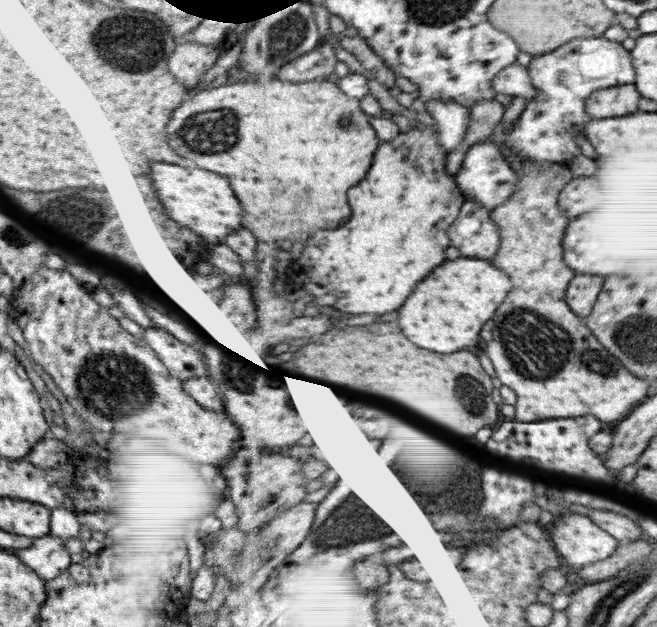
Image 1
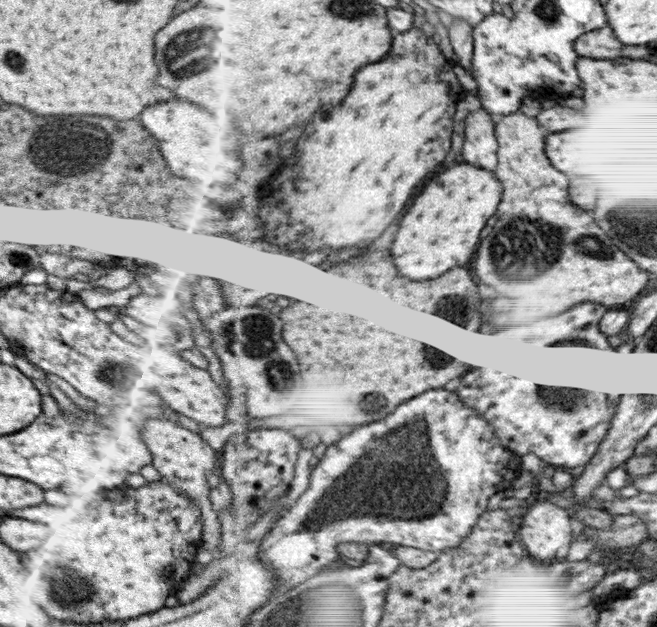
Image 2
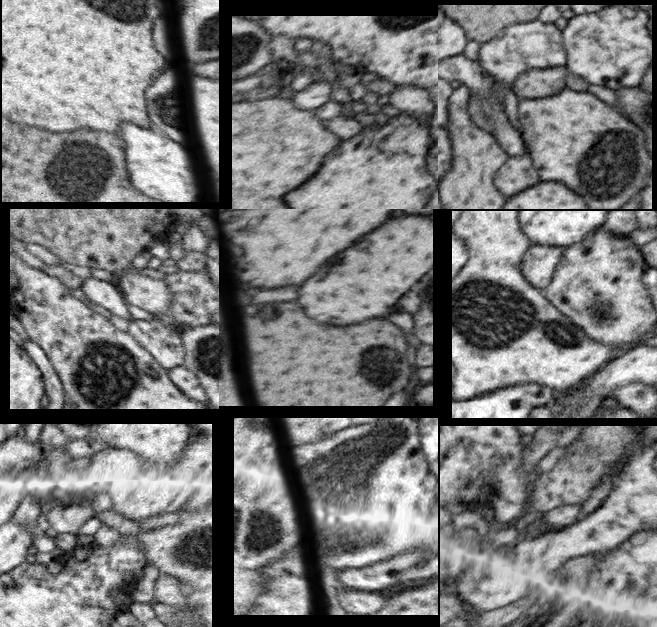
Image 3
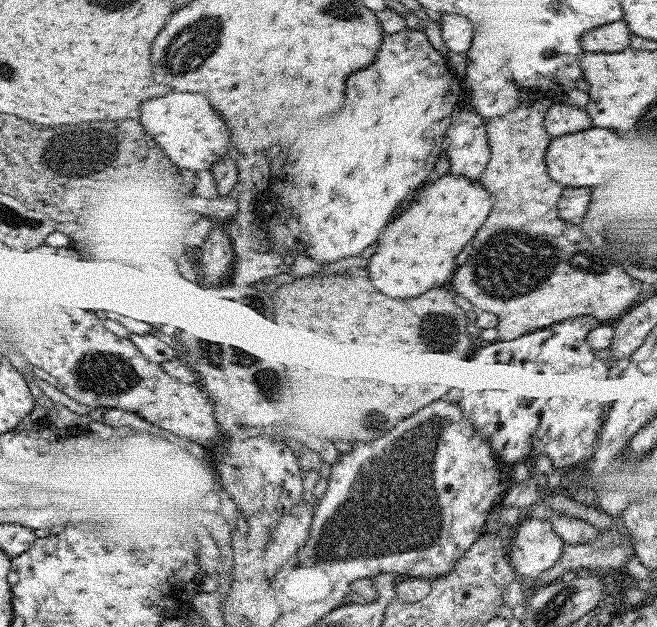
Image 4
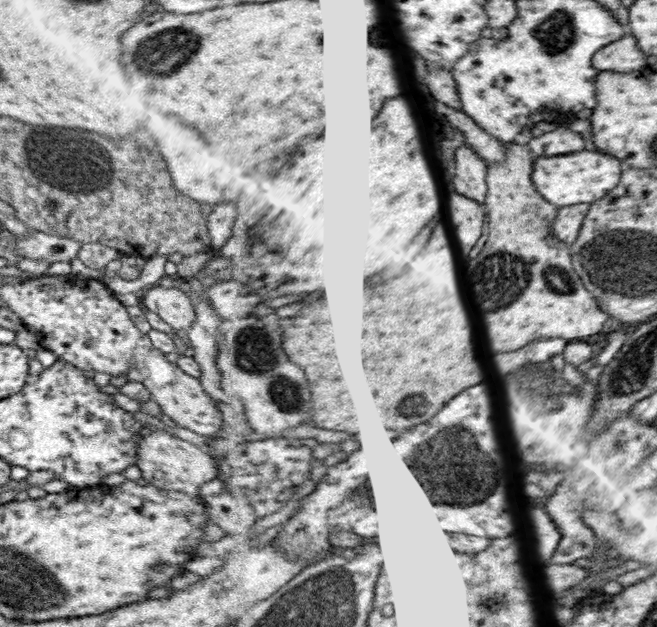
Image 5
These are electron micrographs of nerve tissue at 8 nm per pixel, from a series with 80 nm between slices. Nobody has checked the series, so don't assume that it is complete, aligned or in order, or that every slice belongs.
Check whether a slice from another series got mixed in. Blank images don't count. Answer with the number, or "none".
none

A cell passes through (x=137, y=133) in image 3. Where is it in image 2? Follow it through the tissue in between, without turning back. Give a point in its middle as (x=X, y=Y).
(x=194, y=150)

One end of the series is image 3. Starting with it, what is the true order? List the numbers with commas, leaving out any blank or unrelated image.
3, 1, 4, 2, 5

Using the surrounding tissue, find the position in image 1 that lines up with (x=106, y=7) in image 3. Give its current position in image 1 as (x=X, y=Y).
(x=122, y=60)

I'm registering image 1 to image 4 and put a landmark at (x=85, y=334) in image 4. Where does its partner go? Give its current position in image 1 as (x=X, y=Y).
(x=100, y=335)

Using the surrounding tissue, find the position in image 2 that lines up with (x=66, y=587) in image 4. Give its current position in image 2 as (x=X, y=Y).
(x=84, y=556)

